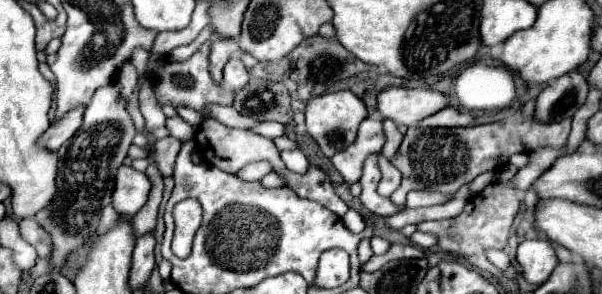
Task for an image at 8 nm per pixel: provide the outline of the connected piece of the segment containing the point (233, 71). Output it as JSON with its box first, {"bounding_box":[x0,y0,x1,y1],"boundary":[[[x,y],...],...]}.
{"bounding_box":[221,59,249,91],"boundary":[[[231,59],[227,65],[225,65],[225,71],[223,71],[223,81],[221,85],[227,89],[227,91],[241,91],[249,81],[249,73],[245,69],[245,65],[239,61],[239,59]]]}

